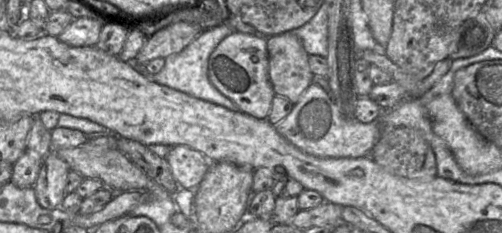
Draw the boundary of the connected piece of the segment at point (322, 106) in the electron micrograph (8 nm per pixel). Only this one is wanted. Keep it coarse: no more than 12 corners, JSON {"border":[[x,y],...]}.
{"border":[[311,83],[274,125],[307,154],[370,155],[381,119],[347,119]]}

